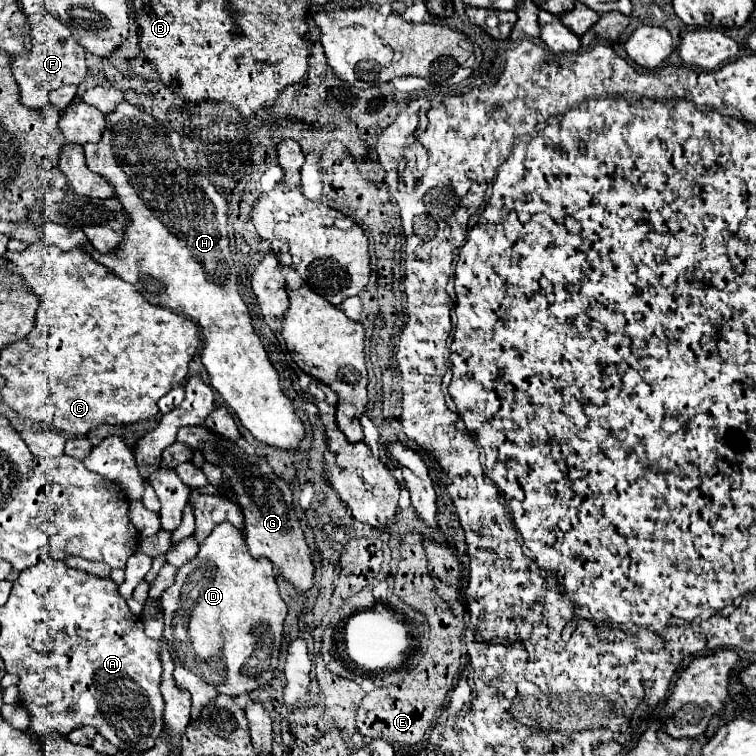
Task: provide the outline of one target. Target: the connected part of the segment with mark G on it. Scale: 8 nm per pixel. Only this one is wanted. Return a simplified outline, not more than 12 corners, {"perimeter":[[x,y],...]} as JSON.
{"perimeter":[[205,425],[177,441],[219,465],[253,557],[299,593],[315,567],[293,493],[267,459]]}

